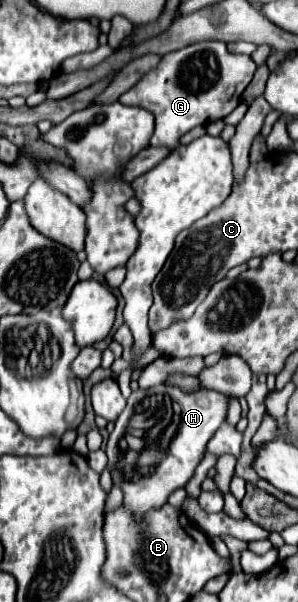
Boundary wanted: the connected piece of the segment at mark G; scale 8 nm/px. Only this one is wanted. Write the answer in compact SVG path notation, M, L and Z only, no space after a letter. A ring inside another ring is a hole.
M201 41L161 57L159 65L147 71L135 87L125 91L119 101L123 105L139 105L155 115L155 133L151 145L175 149L179 137L197 125L227 117L237 101L233 99L239 85L241 93L251 83L257 65L251 55L235 55L227 51L223 41Z

